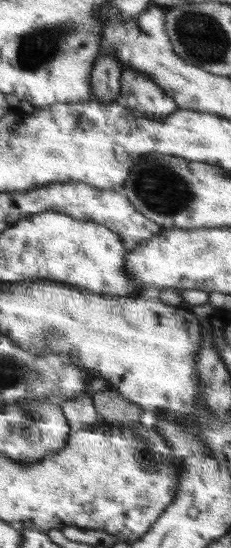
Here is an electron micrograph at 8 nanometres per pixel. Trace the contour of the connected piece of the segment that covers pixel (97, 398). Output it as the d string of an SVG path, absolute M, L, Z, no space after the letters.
M110 389L105 392L93 392L90 397L94 402L94 407L97 408L96 424L134 426L139 423L139 418L143 413L142 408L119 392Z

